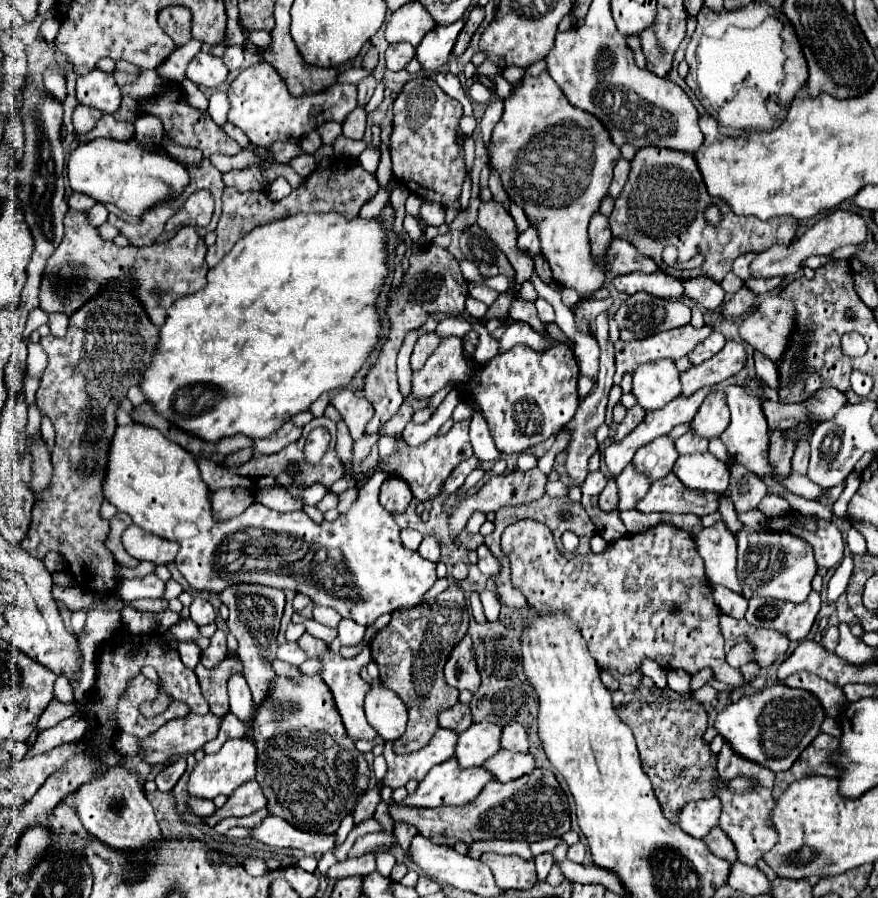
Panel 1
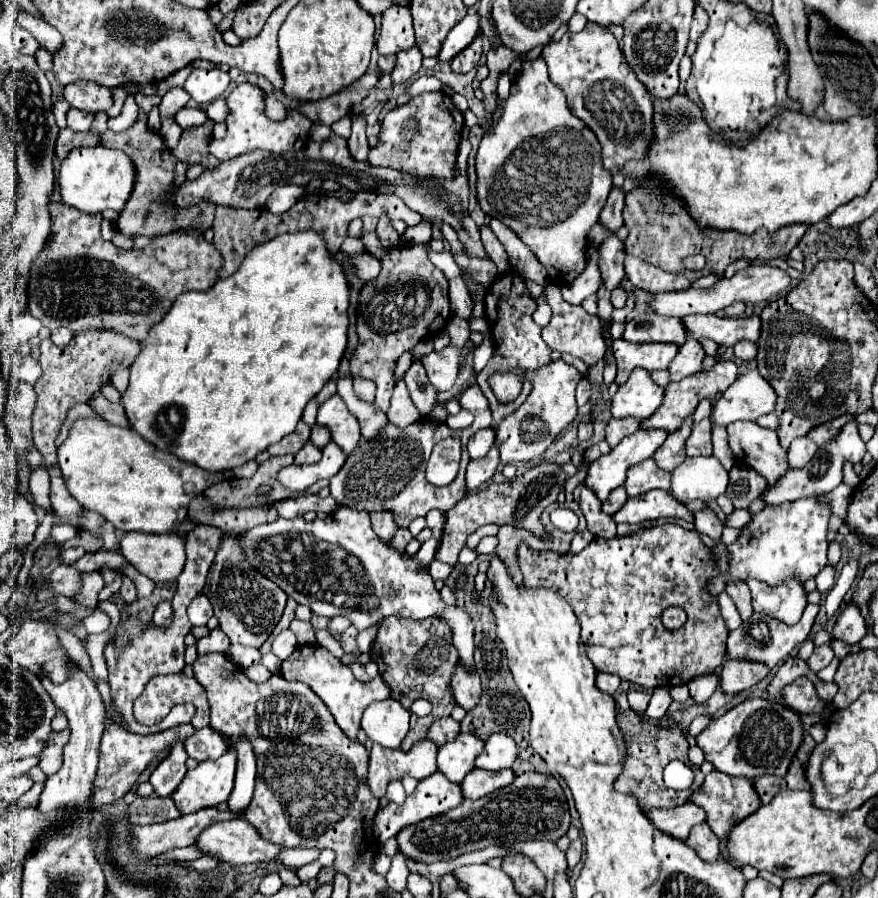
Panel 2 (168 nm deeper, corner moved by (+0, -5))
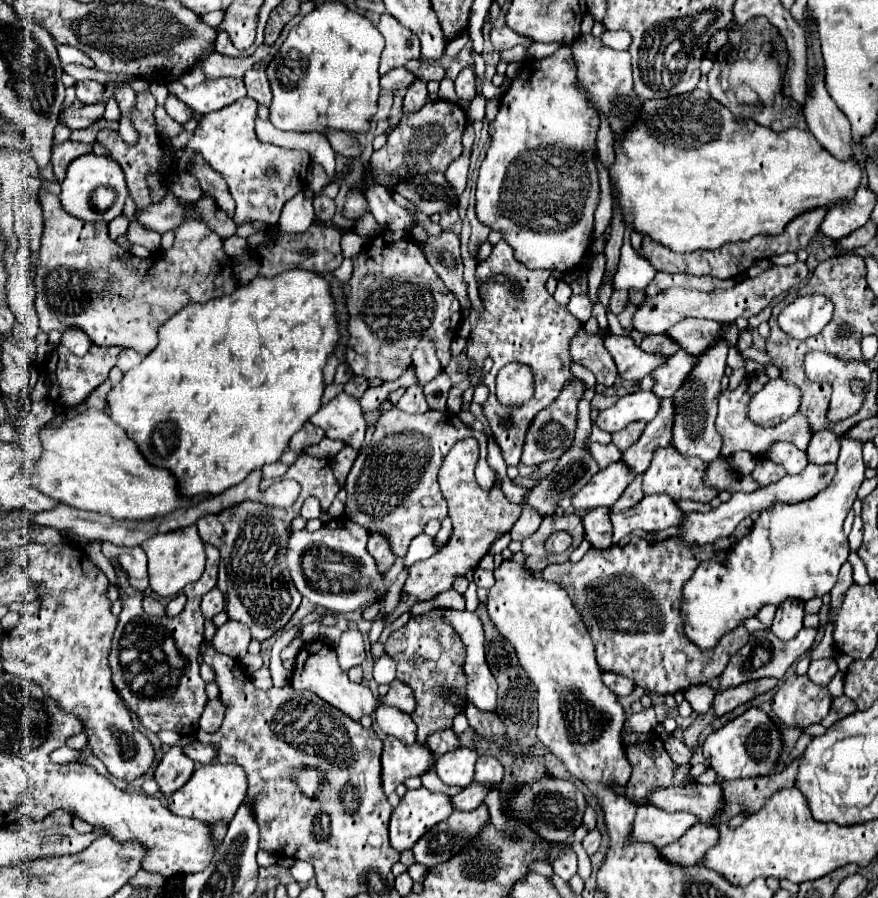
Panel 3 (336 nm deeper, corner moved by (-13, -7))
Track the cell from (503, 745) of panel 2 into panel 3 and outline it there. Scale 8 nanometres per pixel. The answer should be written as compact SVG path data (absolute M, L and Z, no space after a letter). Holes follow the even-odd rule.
M480 756L476 762L476 774L474 782L490 782L490 784L500 784L504 778L504 766L498 758L494 756Z

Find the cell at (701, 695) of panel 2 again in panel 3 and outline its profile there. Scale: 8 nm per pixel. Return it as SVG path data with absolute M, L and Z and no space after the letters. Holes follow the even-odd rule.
M700 684L700 686L692 686L692 688L686 688L684 692L684 698L690 702L692 710L698 712L698 714L704 714L712 708L712 702L714 702L714 690L708 686L708 684Z

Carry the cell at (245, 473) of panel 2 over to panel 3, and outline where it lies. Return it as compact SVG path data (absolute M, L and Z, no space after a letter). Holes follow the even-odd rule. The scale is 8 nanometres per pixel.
M282 462L266 464L266 466L262 468L262 478L280 478L280 476L286 474L286 470L288 470L288 466L282 464Z

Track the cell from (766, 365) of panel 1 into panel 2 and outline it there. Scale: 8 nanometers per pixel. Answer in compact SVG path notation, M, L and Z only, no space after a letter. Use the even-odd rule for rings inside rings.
M737 342L737 344L733 346L733 350L735 350L735 356L737 356L737 358L749 362L749 360L753 360L755 354L757 354L757 344L753 344L753 342Z

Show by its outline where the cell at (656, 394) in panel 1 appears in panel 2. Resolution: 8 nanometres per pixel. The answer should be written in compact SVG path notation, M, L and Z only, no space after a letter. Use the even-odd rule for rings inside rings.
M637 368L631 372L629 380L619 386L617 394L611 398L609 410L613 418L633 416L637 420L645 420L659 408L661 402L663 388L649 378L647 370Z

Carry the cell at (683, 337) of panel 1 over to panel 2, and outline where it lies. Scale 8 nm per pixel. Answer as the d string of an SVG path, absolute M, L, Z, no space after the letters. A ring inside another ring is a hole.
M623 338L613 340L611 348L617 360L617 384L625 384L635 368L665 370L679 350L675 344L631 344Z

